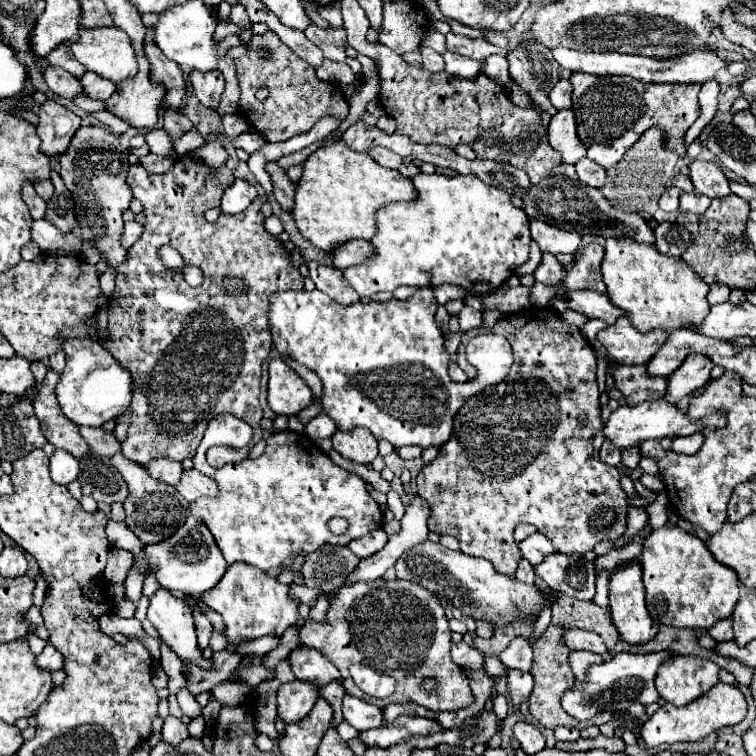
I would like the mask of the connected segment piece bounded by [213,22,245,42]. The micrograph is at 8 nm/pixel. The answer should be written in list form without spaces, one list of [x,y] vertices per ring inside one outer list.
[[[221,22],[221,24],[215,28],[213,40],[215,40],[215,42],[217,42],[217,40],[223,40],[225,36],[229,36],[229,34],[235,34],[235,32],[241,32],[241,30],[245,30],[245,28],[241,28],[241,26],[235,26],[235,24],[231,24],[231,22]]]

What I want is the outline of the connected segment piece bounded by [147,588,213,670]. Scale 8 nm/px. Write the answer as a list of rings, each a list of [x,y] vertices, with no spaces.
[[[159,588],[151,596],[147,618],[155,626],[155,630],[161,634],[165,644],[183,662],[189,662],[205,670],[213,666],[213,660],[205,658],[203,650],[197,644],[197,634],[193,626],[193,610],[181,598],[175,598],[169,590]]]

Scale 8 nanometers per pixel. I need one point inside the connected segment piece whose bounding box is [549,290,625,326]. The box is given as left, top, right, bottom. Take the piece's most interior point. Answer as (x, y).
(593, 304)

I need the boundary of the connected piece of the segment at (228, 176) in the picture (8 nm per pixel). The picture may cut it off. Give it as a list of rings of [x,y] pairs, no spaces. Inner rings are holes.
[[[181,156],[175,166],[165,174],[151,174],[141,164],[131,166],[127,174],[127,184],[133,190],[133,196],[141,200],[143,212],[147,216],[145,232],[139,242],[129,248],[127,260],[117,268],[115,290],[109,296],[109,332],[111,340],[103,342],[107,350],[131,372],[133,376],[133,402],[117,418],[113,430],[115,438],[123,446],[127,460],[145,466],[157,456],[169,460],[193,458],[205,430],[207,422],[217,414],[233,414],[245,420],[253,428],[251,444],[261,440],[259,422],[263,410],[259,406],[259,378],[261,364],[271,352],[271,330],[267,324],[267,300],[271,292],[281,290],[303,290],[303,276],[289,262],[289,252],[281,248],[275,236],[267,234],[263,228],[261,204],[263,198],[257,198],[247,210],[239,214],[221,212],[217,222],[207,222],[205,212],[219,208],[221,196],[227,184],[233,184],[235,176],[229,168],[211,170],[201,164],[197,158]],[[169,244],[177,248],[185,264],[199,266],[203,270],[203,284],[191,288],[183,280],[183,272],[169,272],[167,266],[159,260],[157,250]],[[223,276],[239,276],[247,284],[247,294],[231,296],[223,292]]]

